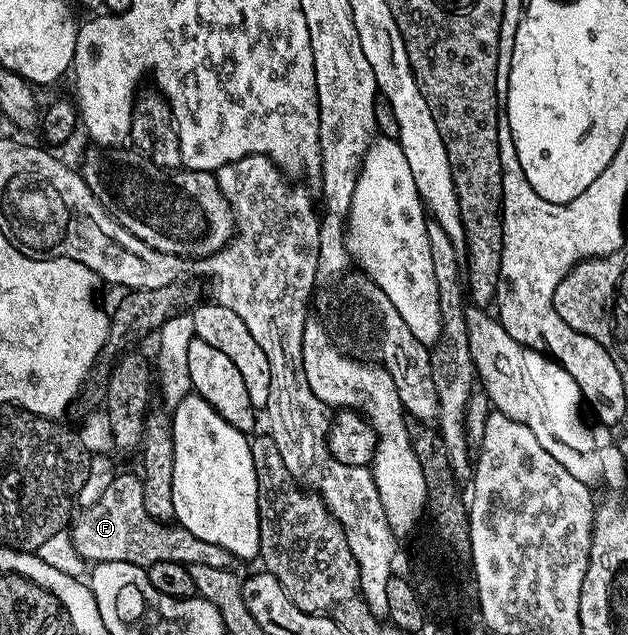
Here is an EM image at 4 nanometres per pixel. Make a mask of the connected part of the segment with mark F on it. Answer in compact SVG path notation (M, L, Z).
M120 471L105 489L105 494L88 508L82 509L74 517L73 527L70 529L71 544L77 554L86 562L129 562L147 569L150 564L157 562L177 562L178 564L197 566L217 566L218 568L231 568L233 558L221 546L213 546L213 542L201 542L197 534L189 534L189 530L180 528L171 522L155 520L145 510L143 501L143 482L138 475L131 472Z

